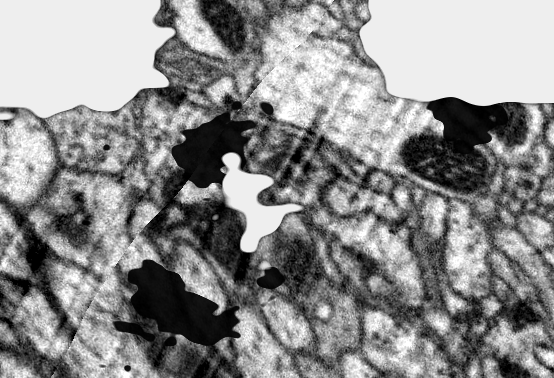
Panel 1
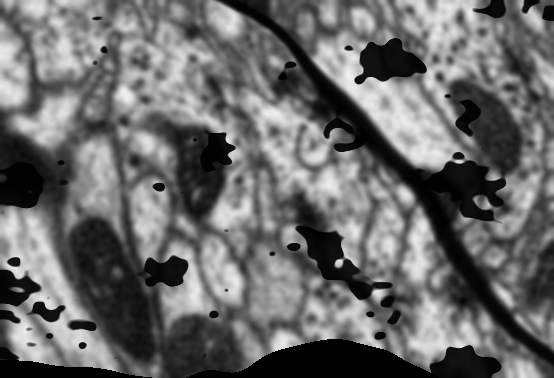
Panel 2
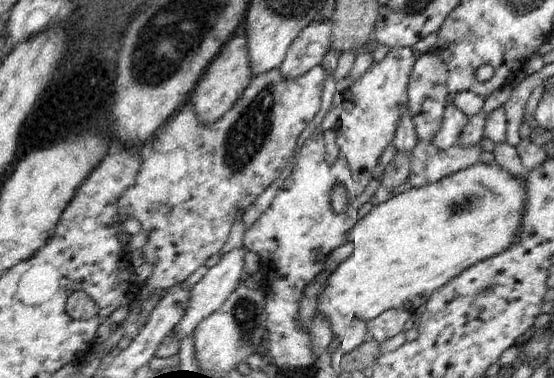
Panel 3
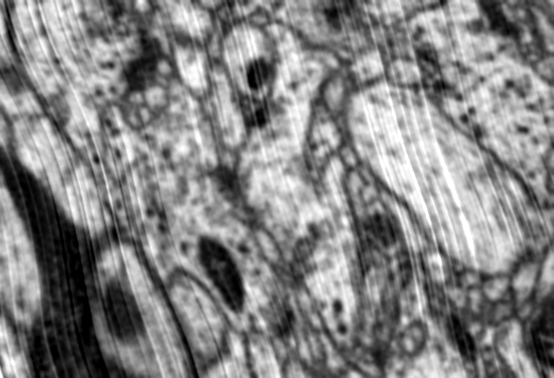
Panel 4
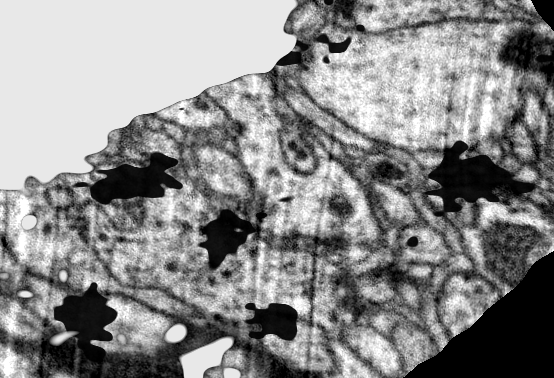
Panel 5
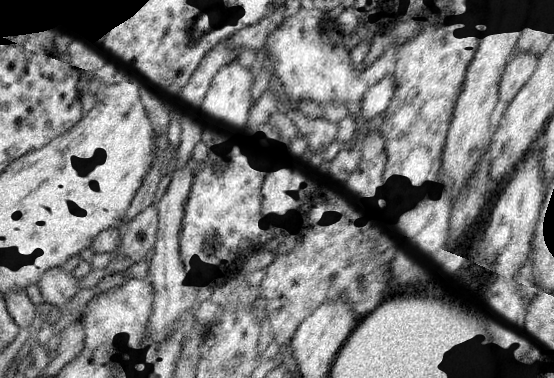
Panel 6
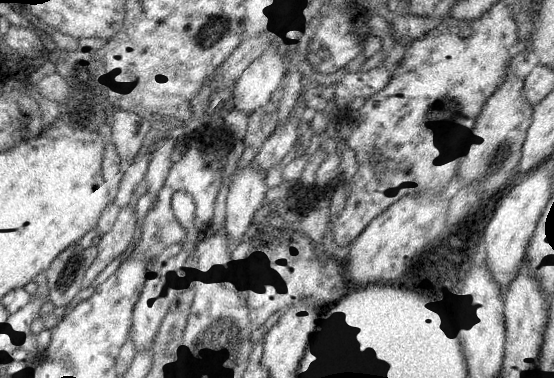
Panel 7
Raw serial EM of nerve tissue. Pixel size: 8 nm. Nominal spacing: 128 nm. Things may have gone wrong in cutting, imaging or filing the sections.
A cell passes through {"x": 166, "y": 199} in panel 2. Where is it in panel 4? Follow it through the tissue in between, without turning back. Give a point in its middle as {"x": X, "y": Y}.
{"x": 201, "y": 321}

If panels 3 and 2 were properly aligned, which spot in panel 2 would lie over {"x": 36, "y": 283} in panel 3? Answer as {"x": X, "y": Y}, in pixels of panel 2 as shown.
{"x": 28, "y": 13}

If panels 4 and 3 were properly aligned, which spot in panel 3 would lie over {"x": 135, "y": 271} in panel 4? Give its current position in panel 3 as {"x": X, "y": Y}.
{"x": 170, "y": 87}

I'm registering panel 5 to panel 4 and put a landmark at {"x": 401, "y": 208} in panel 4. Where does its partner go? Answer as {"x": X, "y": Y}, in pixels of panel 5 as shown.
{"x": 384, "y": 143}

